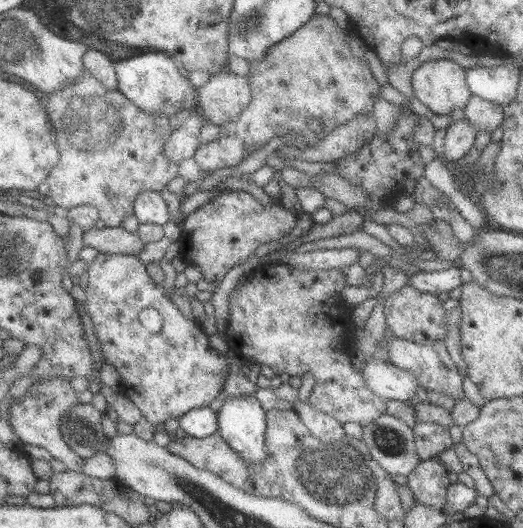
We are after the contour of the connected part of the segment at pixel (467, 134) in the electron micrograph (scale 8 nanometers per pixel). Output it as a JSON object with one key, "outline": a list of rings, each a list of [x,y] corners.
{"outline":[[[458,119],[445,130],[441,159],[448,164],[460,162],[472,146],[475,146],[477,130],[467,122]]]}

